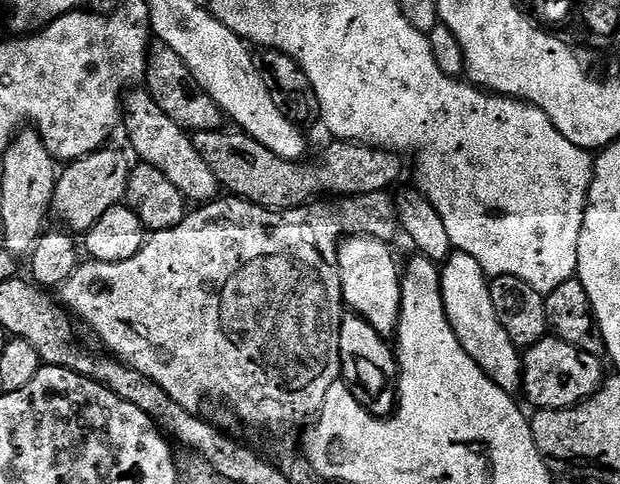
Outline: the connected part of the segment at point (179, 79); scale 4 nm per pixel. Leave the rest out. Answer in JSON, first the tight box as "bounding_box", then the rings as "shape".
{"bounding_box":[144,42,224,133],"shape":[[[155,42],[151,46],[146,56],[144,87],[150,92],[152,101],[156,101],[156,105],[160,105],[160,109],[164,109],[164,113],[168,113],[168,117],[172,117],[172,121],[176,121],[176,125],[180,125],[187,133],[223,130],[224,116],[216,105],[216,101],[212,101],[212,97],[208,97],[208,93],[204,93],[204,89],[200,89],[200,85],[196,85],[194,75],[188,69],[188,65],[184,65],[184,61],[180,61],[179,55],[174,50],[168,49],[168,45]]]}

